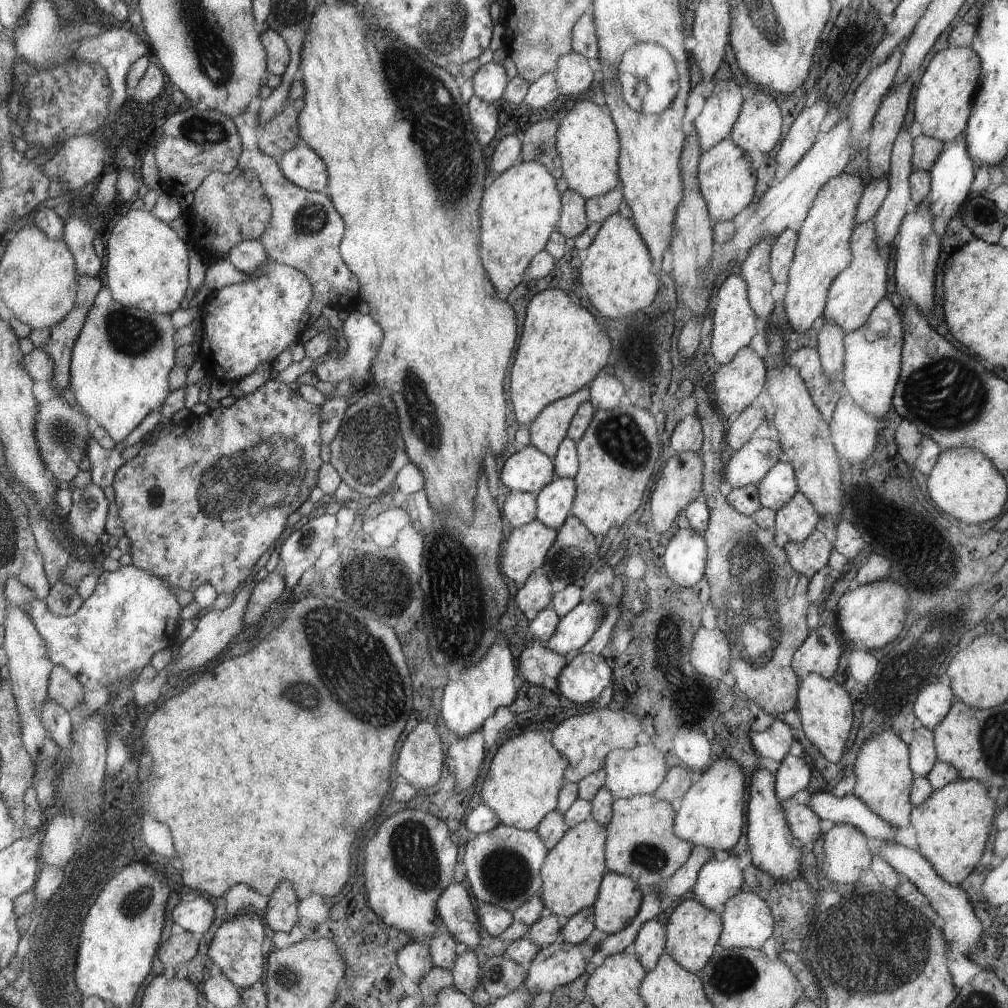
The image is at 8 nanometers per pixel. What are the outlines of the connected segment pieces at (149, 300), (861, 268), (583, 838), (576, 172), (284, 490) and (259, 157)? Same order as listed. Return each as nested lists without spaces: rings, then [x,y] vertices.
[[[145,208],[129,210],[109,232],[105,270],[107,286],[113,290],[117,302],[151,314],[173,316],[181,310],[189,288],[189,244],[167,222],[157,218],[157,214]]]
[[[875,220],[863,222],[855,228],[851,236],[851,264],[833,280],[827,292],[827,304],[823,314],[819,316],[819,322],[815,328],[821,328],[823,324],[835,324],[843,330],[843,334],[851,334],[865,326],[869,314],[873,314],[879,300],[885,296],[885,258],[879,256],[877,236],[875,236]]]
[[[589,820],[571,828],[563,836],[563,840],[553,850],[549,850],[549,858],[543,866],[545,888],[541,890],[547,914],[557,914],[563,922],[567,922],[577,914],[581,914],[581,910],[595,906],[597,898],[601,896],[601,884],[609,874],[607,842],[609,842],[609,830],[603,824]]]
[[[593,100],[579,102],[567,118],[561,122],[559,130],[559,154],[563,158],[563,172],[569,188],[585,196],[591,224],[605,224],[611,216],[619,212],[625,192],[615,190],[621,180],[621,134],[611,110],[597,106]]]
[[[271,380],[263,388],[259,388],[255,394],[249,394],[249,396],[237,400],[231,408],[219,406],[215,410],[207,410],[207,414],[203,414],[203,416],[191,414],[189,420],[183,420],[183,422],[173,422],[173,420],[167,424],[159,422],[147,434],[149,440],[143,438],[143,446],[139,448],[137,456],[121,466],[121,470],[115,476],[115,484],[113,484],[115,502],[119,504],[121,518],[123,518],[123,528],[127,532],[127,538],[131,538],[131,544],[133,544],[131,546],[133,566],[139,566],[141,570],[149,572],[151,576],[165,580],[165,584],[169,584],[171,588],[181,588],[191,594],[195,594],[199,590],[199,586],[203,586],[205,582],[213,584],[221,594],[237,594],[247,584],[247,578],[251,576],[251,572],[257,566],[257,562],[261,560],[261,556],[283,536],[289,516],[293,512],[297,512],[301,508],[301,504],[305,500],[309,500],[309,494],[313,492],[313,488],[319,486],[321,468],[325,466],[325,462],[321,458],[321,444],[325,444],[321,412],[323,412],[323,408],[311,404],[307,398],[303,398],[303,394],[299,390],[293,390],[289,384]]]
[[[255,98],[245,112],[233,118],[243,144],[243,156],[239,158],[239,168],[243,168],[245,172],[255,172],[261,178],[269,200],[273,202],[273,222],[259,238],[259,242],[263,242],[267,250],[267,258],[271,262],[279,262],[283,266],[291,266],[305,272],[305,276],[315,286],[313,304],[309,306],[309,310],[301,320],[301,330],[305,330],[313,326],[313,322],[321,316],[325,306],[355,312],[357,302],[361,302],[361,280],[357,278],[357,274],[351,270],[351,266],[345,262],[341,254],[341,244],[347,232],[345,232],[345,222],[341,214],[335,210],[329,194],[311,192],[307,188],[297,186],[285,176],[285,172],[281,170],[281,162],[277,158],[267,156],[261,150],[259,146],[259,132],[263,130],[261,106],[263,100]]]

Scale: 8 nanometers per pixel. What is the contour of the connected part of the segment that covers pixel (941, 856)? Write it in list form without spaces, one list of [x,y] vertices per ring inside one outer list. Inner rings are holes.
[[[915,778],[911,786],[911,826],[919,852],[931,862],[935,872],[957,886],[975,866],[989,838],[989,822],[993,818],[995,804],[987,798],[987,790],[977,780],[953,780],[941,790],[931,788],[927,778]]]

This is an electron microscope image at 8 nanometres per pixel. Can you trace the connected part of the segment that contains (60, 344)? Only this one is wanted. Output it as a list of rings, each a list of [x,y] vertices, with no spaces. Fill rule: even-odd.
[[[79,278],[77,306],[61,324],[51,328],[51,336],[43,350],[47,350],[55,362],[55,374],[53,374],[51,386],[57,398],[63,398],[61,392],[65,388],[71,390],[73,350],[77,346],[77,340],[81,338],[81,332],[85,330],[85,322],[89,320],[89,312],[93,310],[93,304],[97,302],[97,296],[101,294],[101,290],[103,290],[103,284],[99,278]]]

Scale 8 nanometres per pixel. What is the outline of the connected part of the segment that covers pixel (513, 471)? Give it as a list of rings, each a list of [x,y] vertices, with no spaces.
[[[537,446],[517,448],[501,470],[501,482],[515,494],[541,494],[557,480],[555,460]]]

